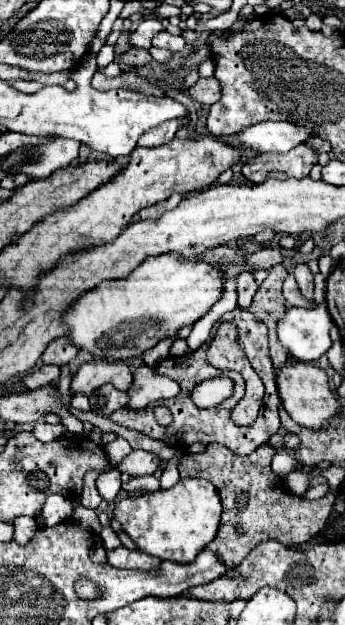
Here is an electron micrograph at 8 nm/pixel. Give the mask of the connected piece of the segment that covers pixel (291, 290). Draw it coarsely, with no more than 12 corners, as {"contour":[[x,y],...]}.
{"contour":[[293,274],[283,282],[287,306],[315,308],[301,294]]}

